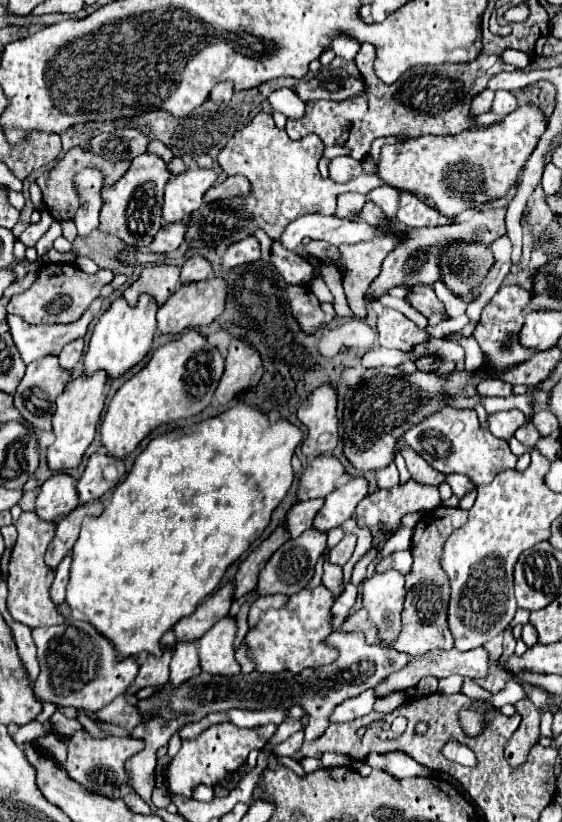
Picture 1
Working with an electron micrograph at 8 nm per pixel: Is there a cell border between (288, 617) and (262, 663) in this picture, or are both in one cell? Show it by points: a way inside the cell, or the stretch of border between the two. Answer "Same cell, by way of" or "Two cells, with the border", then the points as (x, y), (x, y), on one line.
Same cell, by way of (274, 651)

